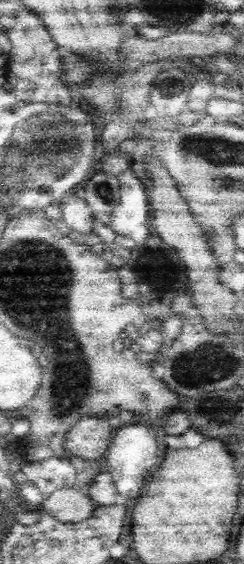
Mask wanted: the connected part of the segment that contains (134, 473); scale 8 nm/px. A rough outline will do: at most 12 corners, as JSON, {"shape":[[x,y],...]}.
{"shape":[[148,424],[119,426],[106,452],[118,496],[142,490],[158,462]]}

